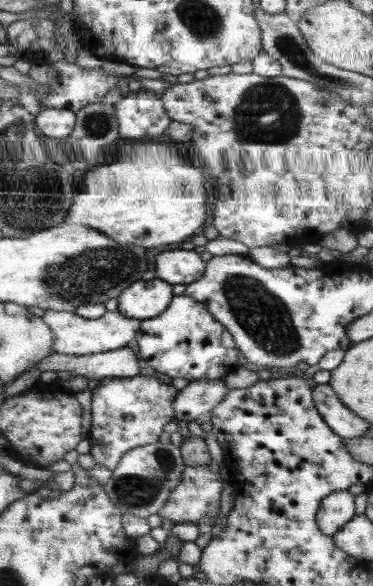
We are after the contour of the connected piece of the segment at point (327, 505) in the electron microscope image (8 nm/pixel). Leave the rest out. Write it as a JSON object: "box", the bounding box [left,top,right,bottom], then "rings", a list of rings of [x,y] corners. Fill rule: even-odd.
{"box":[319,490,357,537],"rings":[[[338,490],[323,499],[319,511],[320,530],[328,537],[334,537],[348,521],[357,514],[357,495],[348,490]]]}

